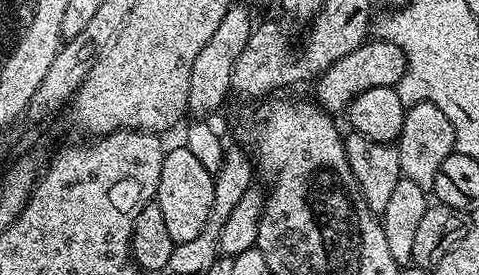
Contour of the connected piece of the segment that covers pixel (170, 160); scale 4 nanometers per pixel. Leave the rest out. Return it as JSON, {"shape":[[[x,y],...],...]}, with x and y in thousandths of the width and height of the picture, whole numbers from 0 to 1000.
{"shape":[[[384,527],[355,531],[336,589],[332,673],[324,735],[340,760],[340,789],[349,815],[349,847],[357,847],[361,887],[399,876],[415,847],[424,847],[424,818],[432,811],[432,775],[441,775],[445,727],[447,625],[424,615],[424,596],[407,575],[407,556]]]}

